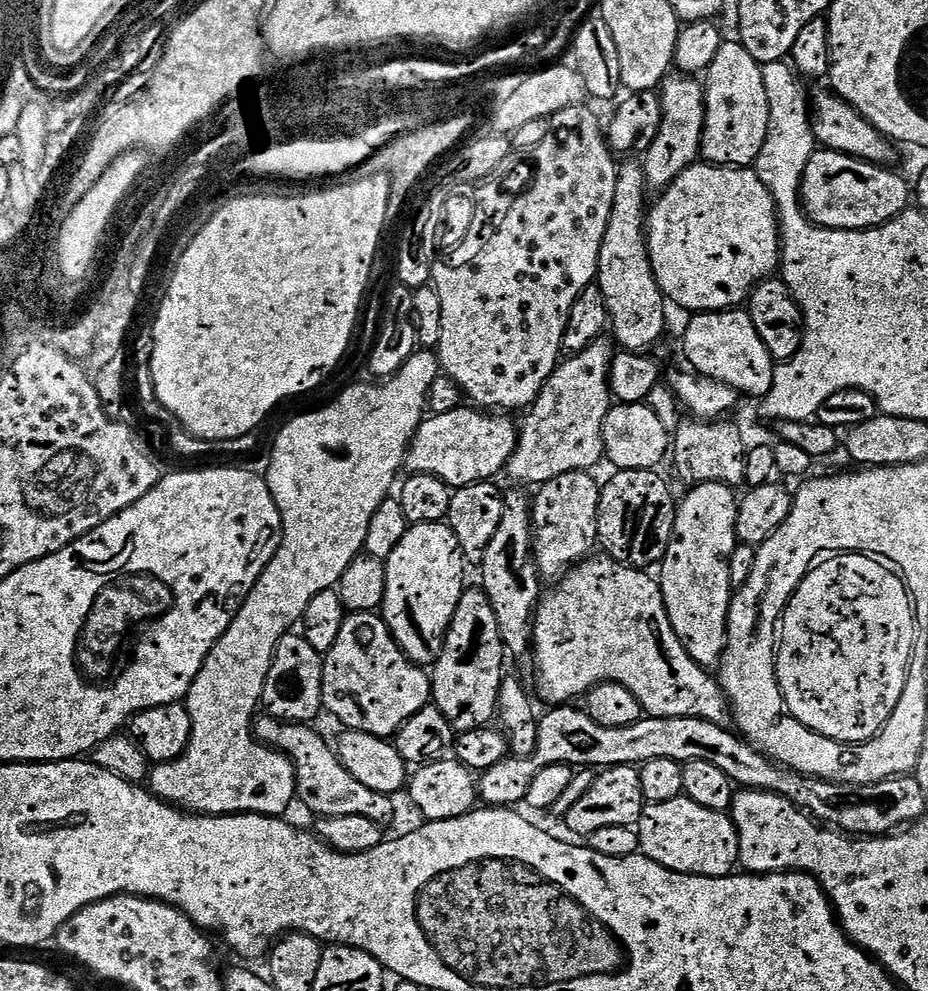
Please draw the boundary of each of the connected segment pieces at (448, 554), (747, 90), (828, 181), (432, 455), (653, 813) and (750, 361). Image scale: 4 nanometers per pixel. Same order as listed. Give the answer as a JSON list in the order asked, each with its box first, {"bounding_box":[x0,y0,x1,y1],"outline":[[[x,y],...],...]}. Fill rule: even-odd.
[{"bounding_box":[380,521,467,668],"outline":[[[445,521],[411,525],[397,549],[385,561],[386,594],[384,604],[380,609],[381,615],[401,650],[421,667],[428,668],[434,665],[443,648],[446,632],[462,593],[466,589],[464,570],[467,570],[467,564],[460,543],[458,543],[458,537]]]},{"bounding_box":[700,42,770,168],"outline":[[[724,42],[718,54],[714,54],[706,79],[702,84],[704,137],[700,143],[701,157],[722,168],[752,168],[758,150],[762,150],[762,142],[766,142],[766,130],[770,126],[770,102],[766,102],[762,65],[750,58],[750,50],[738,42]]]},{"bounding_box":[798,150,910,232],"outline":[[[817,150],[800,177],[798,199],[809,220],[822,228],[844,228],[848,232],[877,228],[902,215],[910,204],[909,182],[891,171],[894,171],[891,167],[872,164],[846,153]]]},{"bounding_box":[406,406,518,490],"outline":[[[461,406],[456,409],[450,410],[449,413],[438,413],[436,415],[429,415],[425,420],[420,423],[420,429],[414,434],[414,438],[408,444],[406,453],[406,468],[409,473],[418,476],[433,476],[438,478],[443,484],[448,485],[449,488],[455,490],[457,488],[466,487],[467,484],[478,483],[480,481],[491,481],[496,478],[496,475],[503,473],[508,467],[508,460],[514,454],[516,449],[516,438],[518,435],[517,421],[512,421],[513,417],[508,414],[489,414],[484,410],[477,410],[472,406]]]},{"bounding_box":[638,794,740,876],"outline":[[[683,794],[670,802],[645,803],[638,821],[638,831],[640,852],[658,862],[658,866],[666,866],[666,870],[681,872],[683,876],[726,876],[737,867],[740,859],[740,843],[731,815],[728,812],[706,810],[706,806],[698,806],[698,802]]]},{"bounding_box":[684,310,777,398],"outline":[[[744,310],[726,312],[697,312],[691,317],[688,329],[684,332],[684,356],[689,360],[691,371],[706,380],[717,380],[730,386],[738,394],[744,392],[748,396],[763,398],[772,389],[777,361],[772,359],[770,350],[766,350],[766,342],[758,334],[754,322]]]}]

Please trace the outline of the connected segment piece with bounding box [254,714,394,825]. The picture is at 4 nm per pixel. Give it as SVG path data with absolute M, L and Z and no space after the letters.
M260 714L255 717L254 731L256 739L262 744L275 748L278 752L283 752L288 757L288 761L296 768L296 795L299 803L304 803L312 812L317 812L317 817L327 818L329 816L361 816L362 818L370 818L375 824L383 825L384 820L388 820L392 816L392 796L387 796L381 792L370 790L370 786L362 786L362 782L358 782L358 778L354 778L354 774L350 774L350 770L346 770L346 766L342 766L337 749L332 748L312 729L308 724L289 724L282 720L276 720L267 714Z

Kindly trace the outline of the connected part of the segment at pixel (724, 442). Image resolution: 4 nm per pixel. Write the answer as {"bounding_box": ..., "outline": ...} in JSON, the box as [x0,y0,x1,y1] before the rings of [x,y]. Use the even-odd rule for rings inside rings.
{"bounding_box":[672,418,747,488],"outline":[[[694,418],[679,421],[672,434],[672,459],[685,485],[725,484],[738,488],[745,483],[747,450],[743,429],[730,421],[698,421]]]}

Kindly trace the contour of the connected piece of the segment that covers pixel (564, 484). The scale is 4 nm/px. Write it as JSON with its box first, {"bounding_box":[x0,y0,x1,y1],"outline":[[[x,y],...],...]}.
{"bounding_box":[532,471,602,581],"outline":[[[591,471],[558,474],[558,478],[539,485],[537,492],[540,493],[532,500],[534,563],[545,581],[559,581],[569,568],[579,564],[597,547],[596,519],[602,484],[592,475]]]}

